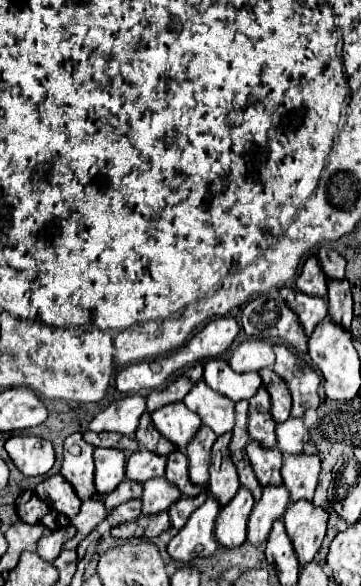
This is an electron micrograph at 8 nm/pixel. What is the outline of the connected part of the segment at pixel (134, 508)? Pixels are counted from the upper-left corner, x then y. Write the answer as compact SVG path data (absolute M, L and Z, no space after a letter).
M130 499L128 503L122 503L120 507L112 509L104 521L114 521L114 527L120 525L120 523L132 521L140 515L140 503L142 503L140 499Z

